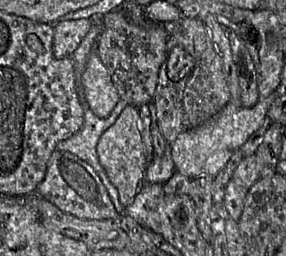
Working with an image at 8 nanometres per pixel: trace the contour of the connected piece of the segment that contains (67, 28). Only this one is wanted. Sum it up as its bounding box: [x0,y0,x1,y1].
[53,19,92,59]

